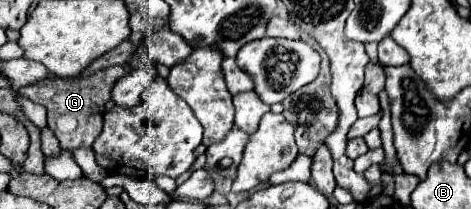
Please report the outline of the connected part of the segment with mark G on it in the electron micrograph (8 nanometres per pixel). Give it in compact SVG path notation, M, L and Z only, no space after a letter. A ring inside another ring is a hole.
M111 66L111 68L99 70L93 76L83 78L83 80L51 78L51 80L39 82L39 84L23 86L19 88L19 94L23 94L29 100L33 100L35 104L41 104L47 108L47 126L59 138L61 148L73 148L73 150L91 148L103 130L105 102L111 98L111 88L127 72L129 72L127 66Z

